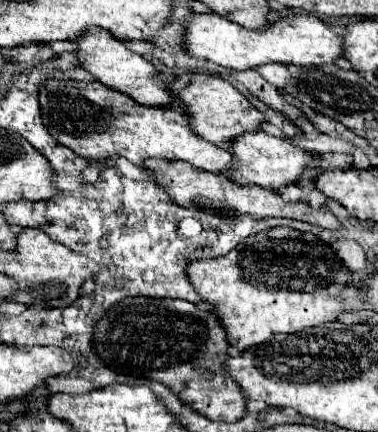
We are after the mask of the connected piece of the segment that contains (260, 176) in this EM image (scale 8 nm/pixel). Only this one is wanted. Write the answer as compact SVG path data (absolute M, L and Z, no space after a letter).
M264 131L248 133L248 135L242 135L240 139L236 139L232 143L232 153L236 155L236 165L232 169L228 169L228 175L232 181L236 181L240 185L260 185L260 187L276 189L276 191L284 189L286 185L298 183L300 175L308 167L316 165L316 161L318 161L316 153L292 145L286 137L274 137Z

